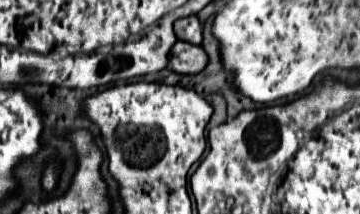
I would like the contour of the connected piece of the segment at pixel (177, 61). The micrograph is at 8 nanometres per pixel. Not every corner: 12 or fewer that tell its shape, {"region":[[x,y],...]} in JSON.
{"region":[[178,41],[170,51],[170,69],[196,75],[208,65],[200,45]]}

